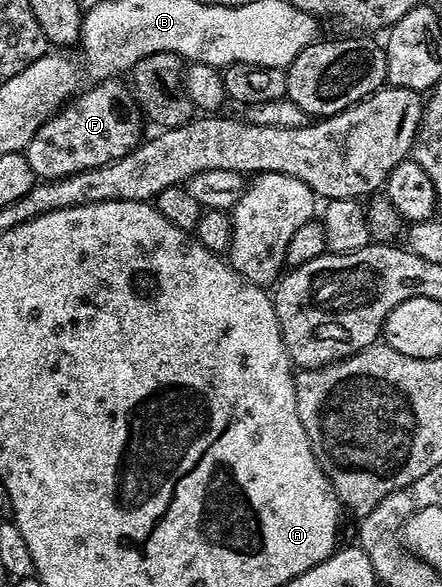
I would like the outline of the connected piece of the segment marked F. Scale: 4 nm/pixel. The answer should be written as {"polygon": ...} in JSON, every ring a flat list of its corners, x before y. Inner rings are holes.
{"polygon":[[109,78,93,83,89,92,81,91,38,129,26,149,36,177,51,182,82,170,94,170,98,166,106,166,111,160,122,158,141,143,142,113,129,85,118,81]]}

